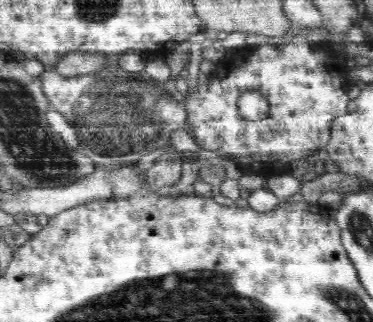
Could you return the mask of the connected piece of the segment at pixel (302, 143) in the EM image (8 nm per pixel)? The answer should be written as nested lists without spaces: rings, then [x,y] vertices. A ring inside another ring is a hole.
[[[301,34],[285,41],[274,40],[266,45],[250,47],[250,51],[245,45],[239,49],[240,61],[225,77],[212,74],[208,83],[188,89],[183,100],[187,113],[184,128],[198,147],[235,159],[244,174],[264,179],[284,174],[292,161],[304,159],[312,153],[323,154],[331,136],[333,119],[348,113],[350,97],[348,87],[344,87],[346,74],[332,70],[333,58],[333,52],[314,49],[314,43]],[[244,91],[259,91],[268,100],[270,111],[266,119],[258,122],[243,119],[237,99]]]

